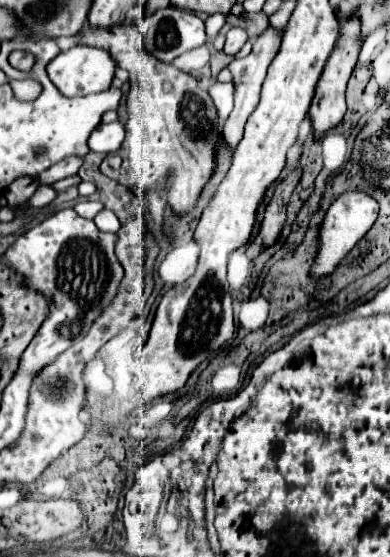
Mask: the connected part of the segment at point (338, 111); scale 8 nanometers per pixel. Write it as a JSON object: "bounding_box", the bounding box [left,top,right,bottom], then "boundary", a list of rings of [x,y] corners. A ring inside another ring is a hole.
{"bounding_box":[309,18,359,140],"boundary":[[[353,18],[353,20],[347,20],[343,24],[343,34],[337,40],[337,50],[331,54],[331,58],[325,64],[323,76],[321,76],[321,80],[317,84],[317,90],[315,90],[313,104],[309,108],[309,118],[311,118],[315,140],[323,138],[325,132],[329,132],[331,128],[337,128],[341,124],[343,116],[345,116],[345,110],[347,110],[347,106],[345,106],[345,88],[347,88],[347,80],[349,80],[349,76],[355,68],[357,54],[359,54],[359,22]]]}

